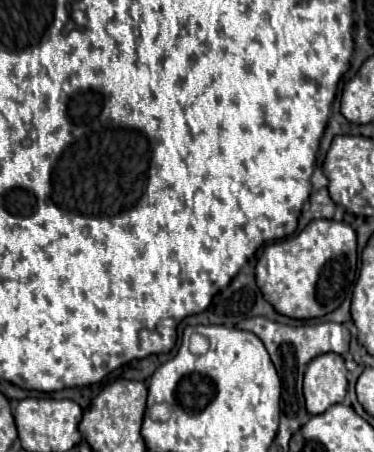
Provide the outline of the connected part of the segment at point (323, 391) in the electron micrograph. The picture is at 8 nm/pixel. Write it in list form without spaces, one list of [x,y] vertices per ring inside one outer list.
[[[320,354],[304,374],[304,398],[310,414],[322,414],[346,398],[346,366],[340,354]]]

